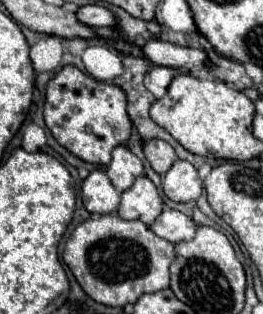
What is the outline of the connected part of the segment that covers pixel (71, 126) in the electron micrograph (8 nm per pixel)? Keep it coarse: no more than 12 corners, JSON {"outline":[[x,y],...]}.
{"outline":[[63,66],[45,126],[77,158],[107,166],[131,136],[127,96]]}

